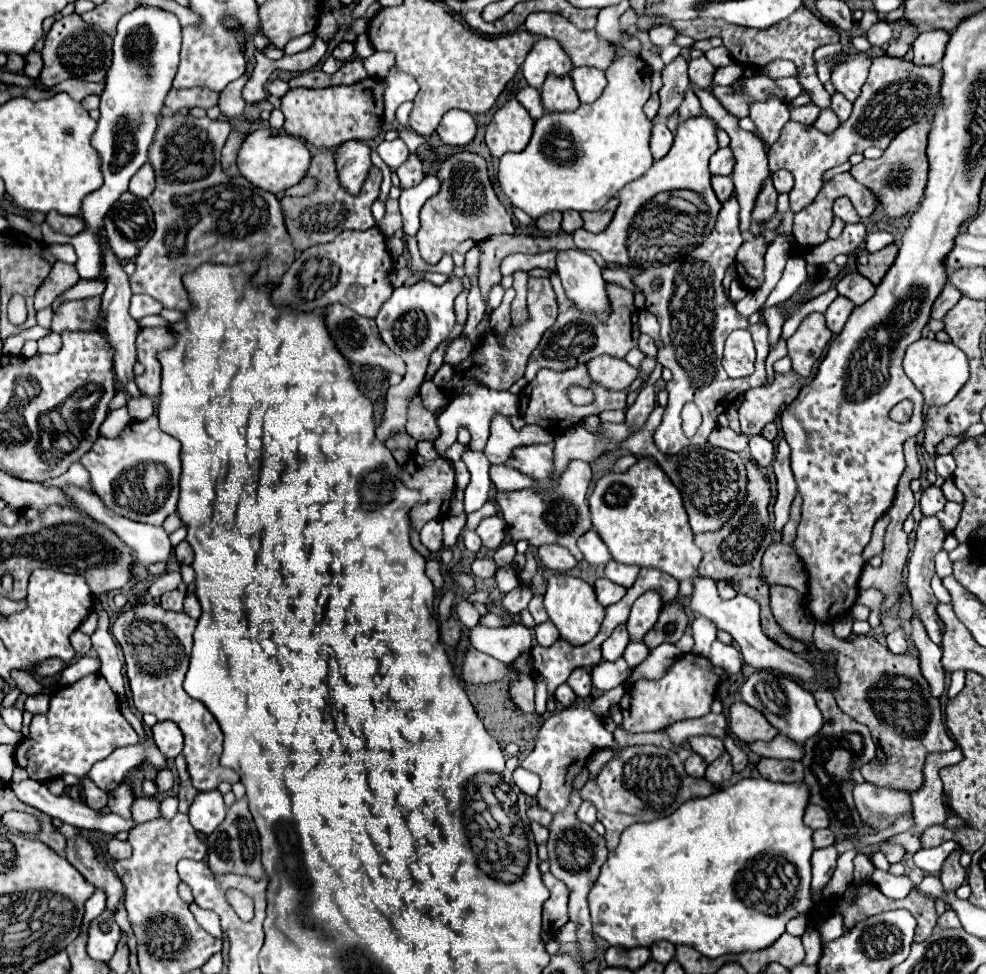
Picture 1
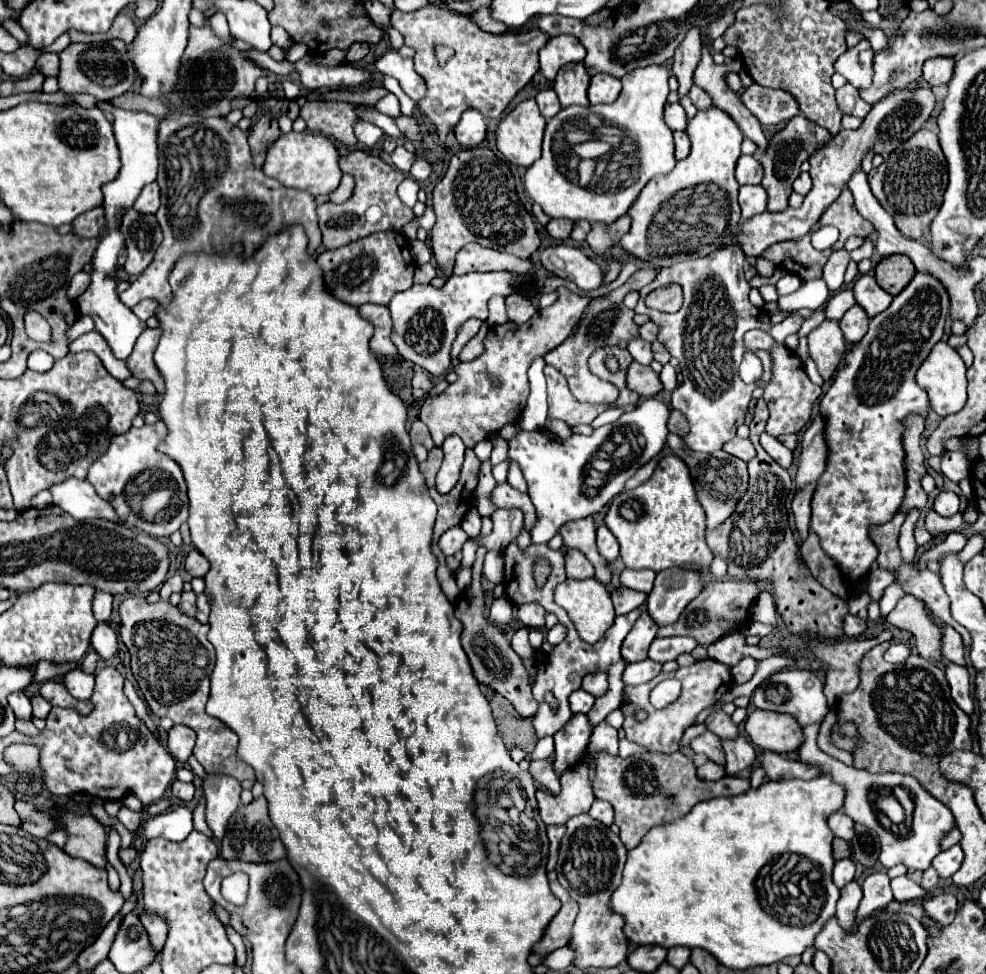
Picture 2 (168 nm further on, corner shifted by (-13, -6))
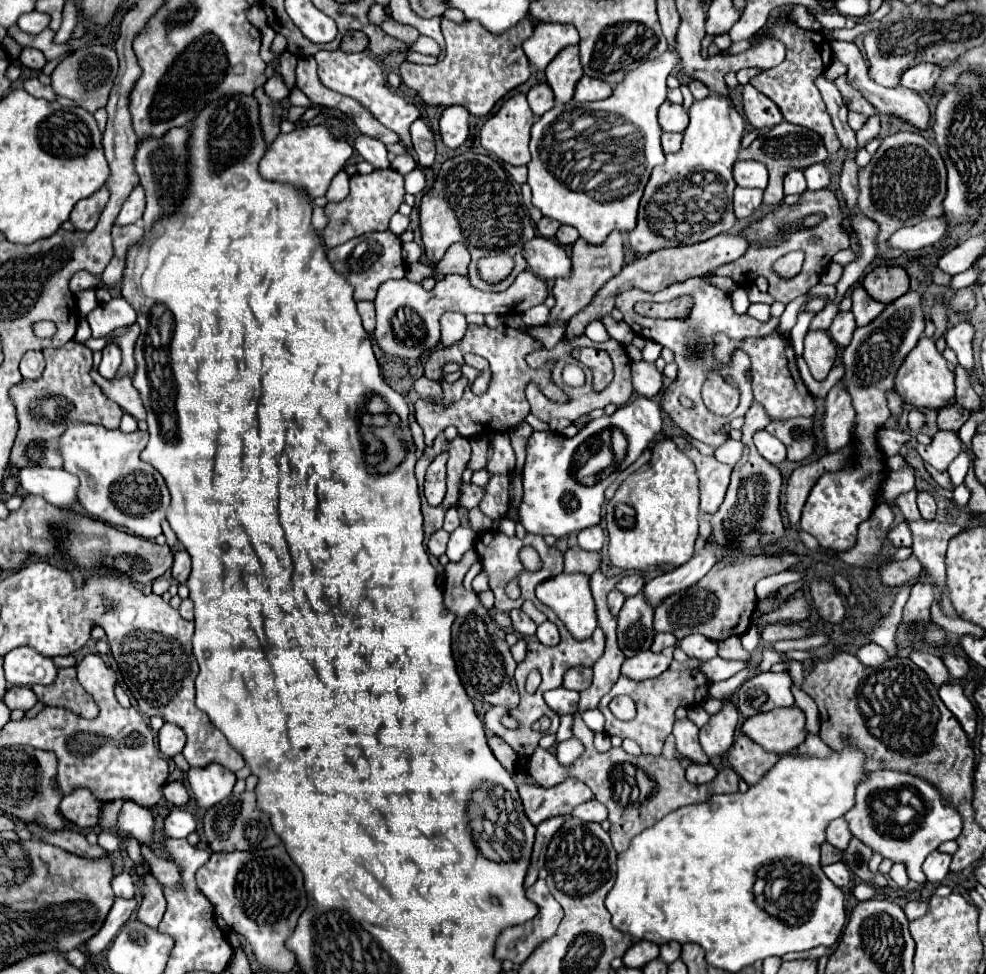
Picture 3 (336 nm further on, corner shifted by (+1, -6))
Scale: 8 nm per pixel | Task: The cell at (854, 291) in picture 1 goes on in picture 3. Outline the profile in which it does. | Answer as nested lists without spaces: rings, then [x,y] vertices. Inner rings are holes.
[[[855,286],[853,292],[851,292],[851,298],[853,298],[853,316],[857,320],[857,326],[865,326],[869,324],[873,318],[877,318],[877,314],[881,314],[881,310],[885,310],[885,304],[873,300],[865,288],[861,286]]]

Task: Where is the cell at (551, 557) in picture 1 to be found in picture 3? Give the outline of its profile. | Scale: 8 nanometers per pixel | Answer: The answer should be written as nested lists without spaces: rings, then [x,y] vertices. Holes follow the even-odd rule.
[[[569,548],[565,552],[565,570],[563,572],[567,572],[567,574],[581,572],[581,574],[591,576],[599,568],[601,568],[601,554],[599,552],[585,552],[581,548],[577,548],[577,550]]]

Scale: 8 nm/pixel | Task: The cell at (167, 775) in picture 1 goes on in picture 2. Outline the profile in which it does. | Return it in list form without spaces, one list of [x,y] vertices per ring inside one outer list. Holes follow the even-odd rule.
[[[175,780],[173,786],[171,786],[171,792],[173,792],[173,796],[181,798],[183,802],[189,802],[193,798],[193,794],[195,794],[195,786],[193,784],[187,784],[187,782]]]

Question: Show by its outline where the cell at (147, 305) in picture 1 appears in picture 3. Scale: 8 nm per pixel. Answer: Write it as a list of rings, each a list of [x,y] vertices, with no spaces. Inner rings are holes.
[[[117,298],[107,304],[99,304],[87,316],[87,322],[93,330],[93,338],[103,338],[121,326],[135,324],[135,318],[137,318],[137,314],[135,314],[133,306],[125,298]]]

